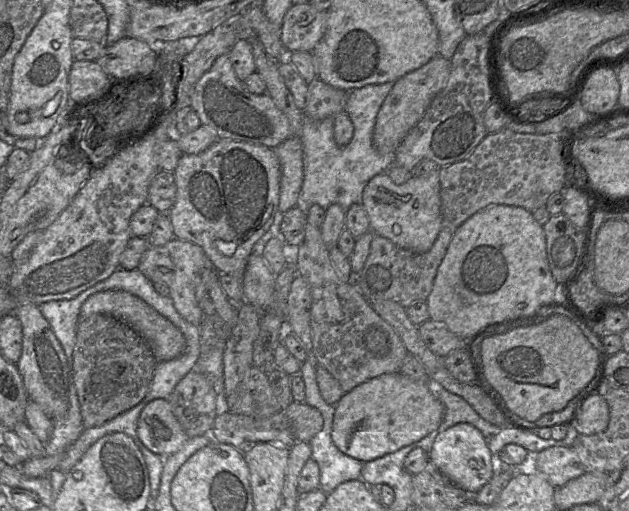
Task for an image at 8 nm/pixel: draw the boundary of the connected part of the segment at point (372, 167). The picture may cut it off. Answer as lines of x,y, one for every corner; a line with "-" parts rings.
395,82
383,84
370,84
347,92
345,110
354,125
351,141
345,146
339,146
334,139
334,118
328,117
323,120
313,120
304,115
304,125
301,130
303,147
303,183
300,193
300,204
310,206
318,204
325,210
332,204
340,205
345,211
357,203
362,203
362,193
367,183
377,174
387,172
395,161
395,153
381,154
373,146
373,131
377,114
393,88

